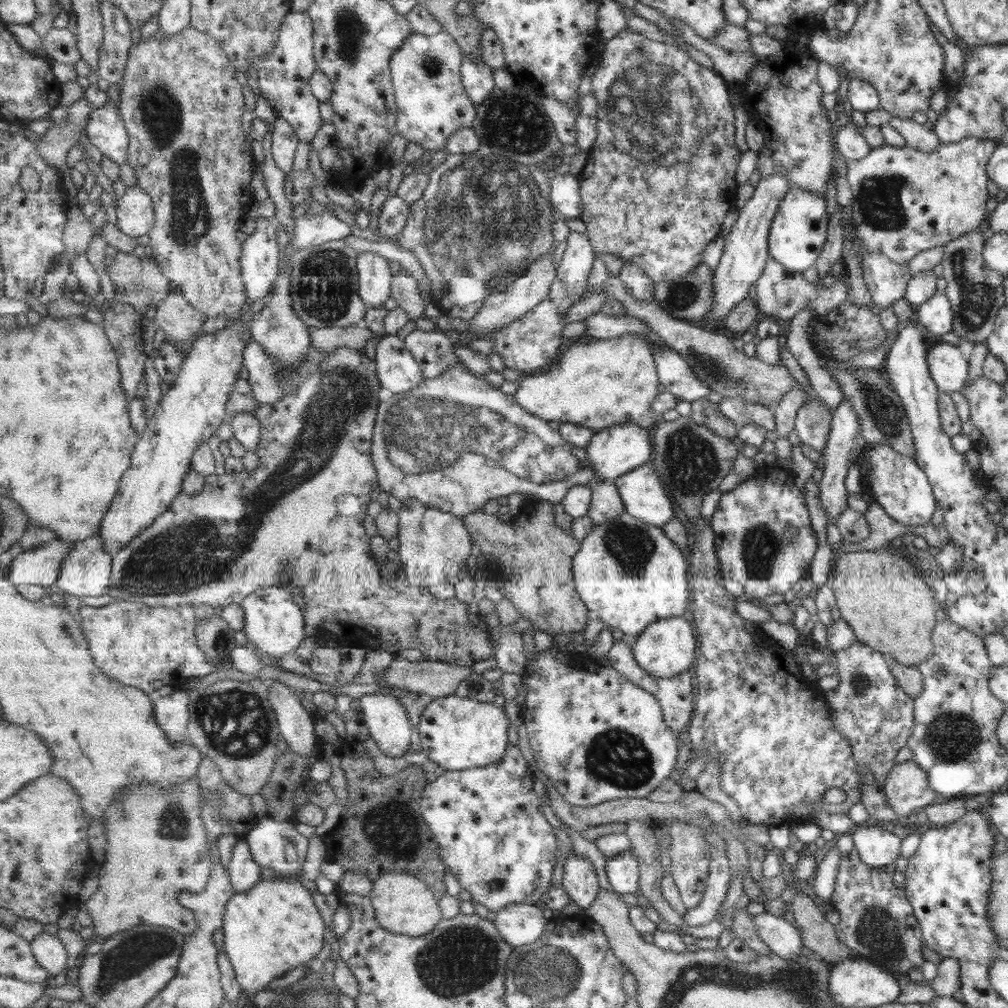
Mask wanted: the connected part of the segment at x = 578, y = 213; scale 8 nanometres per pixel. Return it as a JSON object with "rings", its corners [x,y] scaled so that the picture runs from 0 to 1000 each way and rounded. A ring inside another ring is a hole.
{"rings":[[[560,169],[551,175],[546,198],[560,218],[575,218],[580,210],[580,201],[576,197],[574,175],[566,175]]]}

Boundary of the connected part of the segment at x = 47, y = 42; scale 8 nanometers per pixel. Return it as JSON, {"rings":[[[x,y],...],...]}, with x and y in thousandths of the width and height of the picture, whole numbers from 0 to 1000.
{"rings":[[[68,26],[52,27],[43,37],[43,48],[51,60],[64,63],[76,63],[81,59],[77,47],[77,35],[73,28]]]}

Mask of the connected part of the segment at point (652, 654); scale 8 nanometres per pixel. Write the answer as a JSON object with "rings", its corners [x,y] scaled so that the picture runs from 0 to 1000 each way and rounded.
{"rings":[[[684,611],[647,617],[638,628],[629,632],[628,639],[632,658],[648,672],[666,673],[674,671],[679,666],[686,666],[686,657],[689,653],[689,633],[684,621]]]}

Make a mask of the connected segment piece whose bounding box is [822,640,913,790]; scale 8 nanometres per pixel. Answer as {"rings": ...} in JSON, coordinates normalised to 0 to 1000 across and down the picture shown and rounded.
{"rings":[[[847,635],[842,642],[830,645],[824,650],[825,657],[830,661],[832,679],[828,685],[815,687],[819,701],[822,703],[822,708],[824,708],[822,713],[828,719],[828,723],[832,725],[832,729],[840,733],[851,771],[852,768],[855,768],[852,765],[853,762],[859,760],[867,770],[870,781],[875,784],[878,772],[880,772],[884,761],[887,759],[890,745],[899,740],[899,735],[904,729],[904,723],[906,723],[906,693],[897,688],[889,679],[876,655],[877,651],[862,641]]]}

